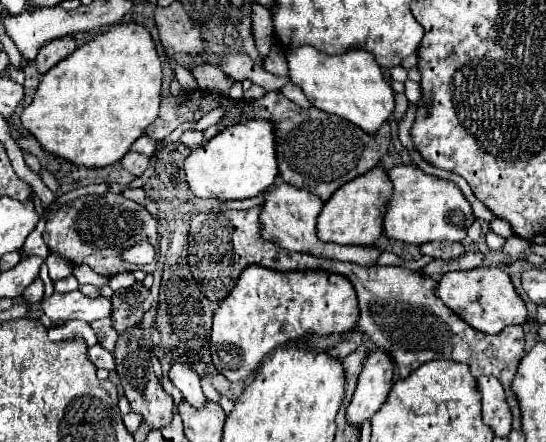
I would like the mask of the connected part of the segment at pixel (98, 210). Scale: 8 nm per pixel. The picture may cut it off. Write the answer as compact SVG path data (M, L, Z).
M106 192L104 196L80 196L74 202L68 202L62 206L52 202L46 208L44 242L48 250L58 256L64 256L68 262L76 266L86 264L96 274L102 274L102 276L114 276L120 272L134 272L134 270L152 272L154 264L148 264L148 266L128 264L118 256L118 252L142 240L148 240L158 250L156 236L158 236L156 220L148 214L148 210L124 198L122 194Z

